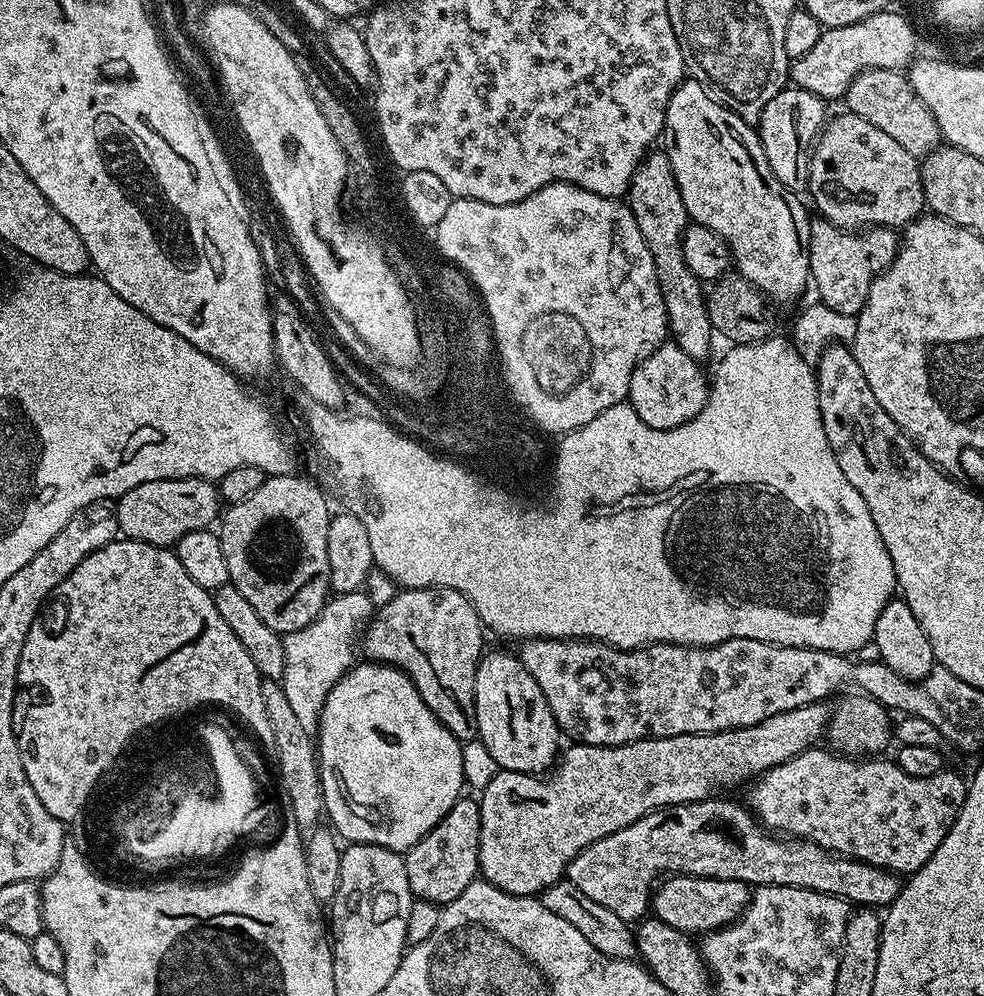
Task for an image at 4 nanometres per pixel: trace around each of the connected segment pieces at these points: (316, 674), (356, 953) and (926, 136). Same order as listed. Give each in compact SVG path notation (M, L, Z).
M367 591L337 592L329 599L324 608L310 622L310 626L302 626L302 630L283 633L286 650L286 670L284 671L284 693L290 701L290 707L302 726L315 729L320 722L320 711L324 709L326 698L336 683L353 667L352 640L365 631L366 625L374 615L372 599Z
M349 843L342 851L342 878L338 882L336 897L330 901L330 936L334 941L334 963L337 977L380 976L387 978L398 970L404 957L407 940L407 922L414 897L406 878L404 857L377 844Z
M867 68L850 82L842 100L848 103L845 104L847 111L858 114L858 118L866 118L866 122L878 126L878 130L890 134L898 146L910 150L914 157L925 157L941 143L940 127L934 114L930 114L922 98L914 94L903 71L894 68Z

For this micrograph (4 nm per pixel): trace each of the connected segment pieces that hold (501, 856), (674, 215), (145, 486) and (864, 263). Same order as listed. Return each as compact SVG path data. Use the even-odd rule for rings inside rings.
M827 703L807 704L798 706L794 710L786 710L782 714L774 714L774 718L766 718L754 726L745 728L731 728L729 732L713 732L711 734L678 734L677 736L667 736L657 740L635 740L629 744L619 744L618 746L590 746L589 744L569 743L568 749L559 753L554 767L547 773L531 776L521 772L497 771L494 778L490 778L490 786L486 786L479 793L478 803L480 806L480 871L479 875L483 879L489 880L498 890L506 890L515 896L534 896L539 897L541 892L548 888L553 888L559 880L565 879L570 862L586 846L598 842L604 836L614 834L642 818L646 814L656 812L660 808L669 808L675 804L693 804L695 800L706 800L715 797L723 788L736 788L739 784L747 785L755 781L766 770L774 766L782 766L782 762L790 762L798 754L802 754L808 748L819 745L822 737L827 733L830 719L830 708Z
M662 150L649 151L643 162L634 170L632 181L628 184L626 193L628 209L632 211L634 227L640 231L650 254L654 258L654 266L658 274L658 286L666 306L668 315L668 331L671 343L678 345L690 358L701 362L707 361L708 351L712 348L714 329L708 317L706 303L706 288L698 277L692 273L690 266L686 266L684 257L684 232L690 223L686 202L682 202L682 192L678 190L678 182L674 178L674 170L670 166L670 158Z
M191 476L142 482L142 486L134 486L134 490L126 490L126 494L119 496L114 507L121 537L172 548L194 530L211 529L221 515L222 499L213 481Z
M816 218L808 232L806 228L806 255L810 284L820 295L817 296L819 303L839 314L858 315L874 278L892 266L898 249L900 240L897 233L887 226L852 231L835 228L830 221Z

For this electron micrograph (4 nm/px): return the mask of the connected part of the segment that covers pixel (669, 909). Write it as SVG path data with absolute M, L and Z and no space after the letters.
M669 876L659 881L653 891L651 911L655 919L689 934L716 932L743 913L750 895L749 885L737 880L702 878L701 876Z

